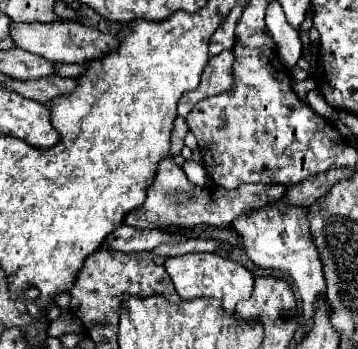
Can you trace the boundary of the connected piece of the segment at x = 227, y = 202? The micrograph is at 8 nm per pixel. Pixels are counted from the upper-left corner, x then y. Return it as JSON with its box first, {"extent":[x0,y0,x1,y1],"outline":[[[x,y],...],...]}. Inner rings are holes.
{"extent":[126,158,286,230],"outline":[[[164,158],[158,164],[158,172],[154,176],[154,182],[148,188],[146,202],[132,210],[126,216],[126,224],[134,228],[180,228],[180,230],[196,230],[196,228],[230,228],[232,222],[238,216],[250,214],[254,210],[260,210],[268,206],[274,200],[280,200],[284,196],[286,186],[278,184],[244,184],[236,190],[224,190],[218,186],[200,188],[188,182],[184,170],[174,164],[174,160]]]}

